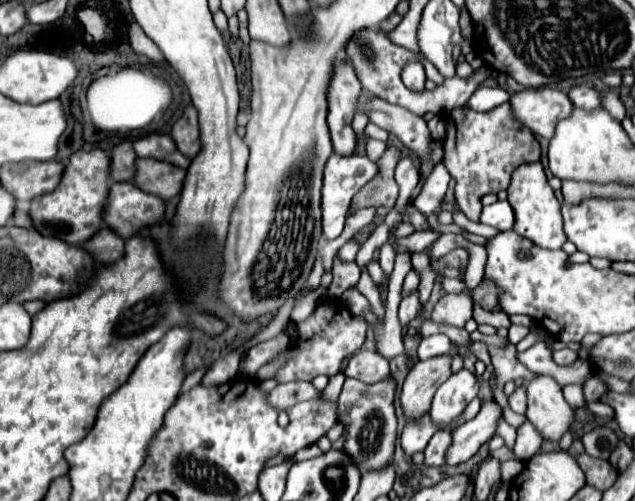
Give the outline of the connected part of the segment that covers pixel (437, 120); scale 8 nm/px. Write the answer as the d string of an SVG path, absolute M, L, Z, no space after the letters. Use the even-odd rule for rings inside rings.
M435 115L427 125L429 125L429 131L431 131L431 139L433 139L433 141L443 139L443 133L445 133L445 121L443 121L439 115Z

